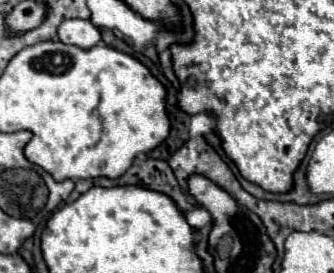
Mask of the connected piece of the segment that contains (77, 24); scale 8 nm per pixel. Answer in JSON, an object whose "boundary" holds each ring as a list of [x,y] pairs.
{"boundary":[[[79,18],[65,20],[59,26],[57,36],[63,44],[75,44],[79,48],[91,48],[101,40],[99,28],[93,26],[89,20],[79,20]]]}

